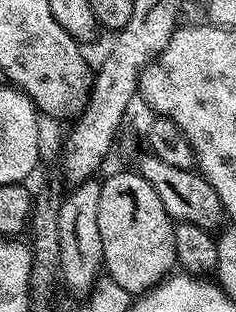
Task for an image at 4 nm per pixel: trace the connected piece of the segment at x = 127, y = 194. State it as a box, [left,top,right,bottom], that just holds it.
[99,169,177,296]

